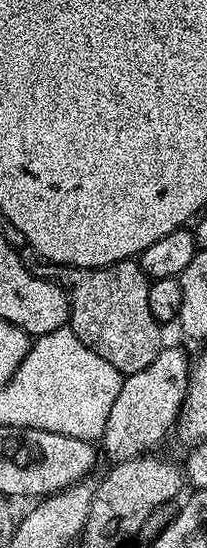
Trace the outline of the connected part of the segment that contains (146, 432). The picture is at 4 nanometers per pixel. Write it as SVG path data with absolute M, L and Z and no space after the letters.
M161 348L158 356L154 356L151 364L146 364L142 372L134 372L124 378L122 388L114 404L110 404L110 416L106 416L106 428L102 439L102 454L109 458L109 463L125 462L131 458L141 457L155 451L156 445L168 434L168 429L177 425L178 419L184 409L184 397L188 391L188 372L190 358L187 358L180 350L168 350Z

